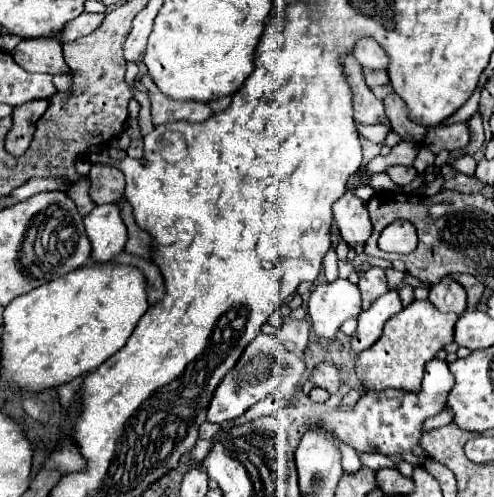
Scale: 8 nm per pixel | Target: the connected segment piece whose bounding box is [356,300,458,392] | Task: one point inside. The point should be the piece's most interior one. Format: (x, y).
(396, 360)

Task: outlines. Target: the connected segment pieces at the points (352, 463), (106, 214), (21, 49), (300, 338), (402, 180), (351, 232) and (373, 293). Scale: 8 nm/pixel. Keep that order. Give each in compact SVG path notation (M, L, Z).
M340 442L340 452L342 452L342 468L344 472L356 472L360 470L360 460L358 460L358 454L356 450L352 450L348 444Z
M116 204L96 206L88 216L84 216L84 228L86 238L92 246L92 262L108 262L124 250L128 230L120 218L120 210Z
M38 38L38 40L22 40L14 52L14 60L26 72L44 72L44 74L70 74L66 68L68 64L62 58L62 44L52 38Z
M286 320L278 332L278 340L286 346L288 352L294 352L298 358L304 356L304 350L308 346L310 336L310 324L308 320Z
M392 166L392 168L388 168L386 174L388 174L388 176L394 180L394 184L398 184L398 186L406 186L406 184L410 184L410 182L418 176L416 168L412 168L412 166Z
M346 186L344 198L336 200L334 206L334 220L338 224L340 236L354 248L356 244L364 244L370 234L372 234L372 224L368 218L368 210L366 210L366 202L360 200L352 186Z
M368 268L360 276L360 290L362 298L366 298L366 306L370 306L376 298L380 298L388 288L386 288L386 276L382 268Z

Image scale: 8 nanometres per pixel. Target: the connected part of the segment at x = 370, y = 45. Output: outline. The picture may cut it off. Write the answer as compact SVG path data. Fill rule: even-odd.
M360 38L354 44L352 54L366 68L386 68L388 66L388 56L374 38Z

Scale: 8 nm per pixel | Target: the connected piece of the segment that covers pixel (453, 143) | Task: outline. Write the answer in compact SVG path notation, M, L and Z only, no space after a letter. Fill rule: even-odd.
M458 122L458 124L428 128L428 136L424 140L424 146L432 152L440 152L442 148L446 148L446 150L464 148L468 144L468 140L470 140L468 124Z

